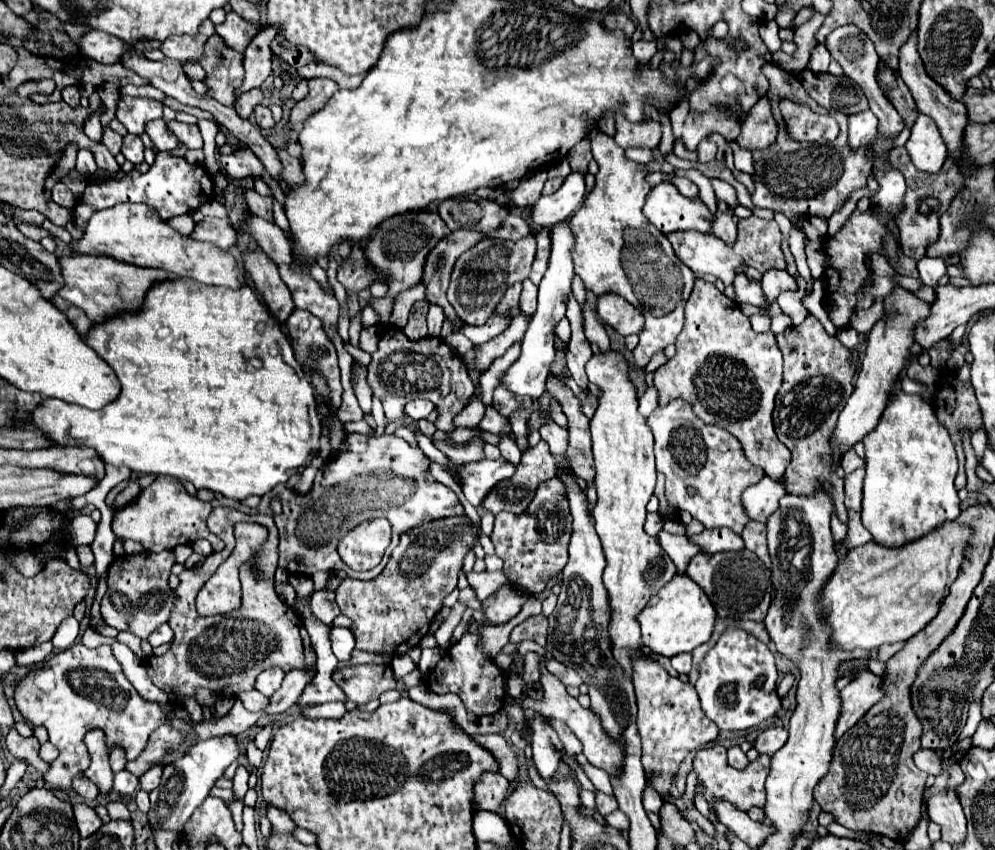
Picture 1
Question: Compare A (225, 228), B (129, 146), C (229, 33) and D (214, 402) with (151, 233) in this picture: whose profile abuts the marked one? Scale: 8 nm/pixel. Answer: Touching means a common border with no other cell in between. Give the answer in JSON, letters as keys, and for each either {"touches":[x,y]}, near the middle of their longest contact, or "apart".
{"A":{"touches":[208,242]},"B":"apart","C":"apart","D":{"touches":[212,285]}}

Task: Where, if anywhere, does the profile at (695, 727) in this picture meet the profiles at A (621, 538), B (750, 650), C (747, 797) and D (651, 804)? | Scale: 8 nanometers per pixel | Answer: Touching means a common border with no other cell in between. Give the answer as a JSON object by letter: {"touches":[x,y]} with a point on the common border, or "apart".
{"A":{"touches":[637,659]},"B":{"touches":[703,711]},"C":{"touches":[706,745]},"D":{"touches":[654,790]}}

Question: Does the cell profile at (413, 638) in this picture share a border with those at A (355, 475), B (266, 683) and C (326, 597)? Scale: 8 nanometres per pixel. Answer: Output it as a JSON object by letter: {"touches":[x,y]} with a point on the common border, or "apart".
{"A":{"touches":[409,531]},"B":"apart","C":{"touches":[336,602]}}

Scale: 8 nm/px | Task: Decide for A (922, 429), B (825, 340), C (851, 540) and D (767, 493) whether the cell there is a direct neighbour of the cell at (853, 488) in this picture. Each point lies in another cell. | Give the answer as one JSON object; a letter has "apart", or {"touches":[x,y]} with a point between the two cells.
{"A":{"touches":[862,490]},"B":{"touches":[844,494]},"C":{"touches":[854,510]},"D":"apart"}

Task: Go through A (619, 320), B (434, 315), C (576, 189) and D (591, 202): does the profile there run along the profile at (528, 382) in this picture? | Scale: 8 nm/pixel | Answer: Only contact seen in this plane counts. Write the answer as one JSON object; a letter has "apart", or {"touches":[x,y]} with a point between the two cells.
{"A":"apart","B":"apart","C":{"touches":[557,222]},"D":{"touches":[574,246]}}

